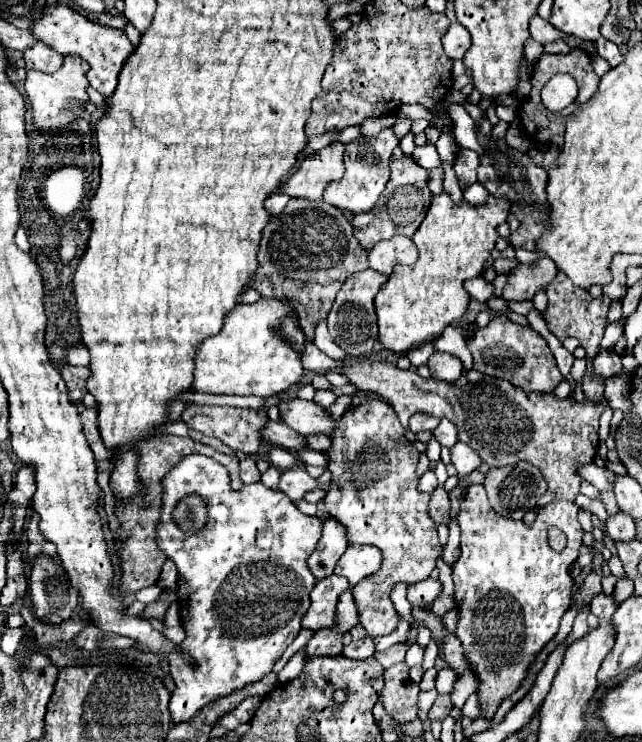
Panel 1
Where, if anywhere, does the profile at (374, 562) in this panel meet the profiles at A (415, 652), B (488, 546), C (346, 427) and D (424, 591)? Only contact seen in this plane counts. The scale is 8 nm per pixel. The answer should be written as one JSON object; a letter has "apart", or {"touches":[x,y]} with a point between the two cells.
{"A":"apart","B":"apart","C":{"touches":[381,563]},"D":"apart"}

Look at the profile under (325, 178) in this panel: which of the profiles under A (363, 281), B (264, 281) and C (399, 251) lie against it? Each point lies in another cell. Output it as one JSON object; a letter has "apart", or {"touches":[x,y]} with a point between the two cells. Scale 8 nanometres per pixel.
{"A":"apart","B":{"touches":[306,198]},"C":"apart"}

